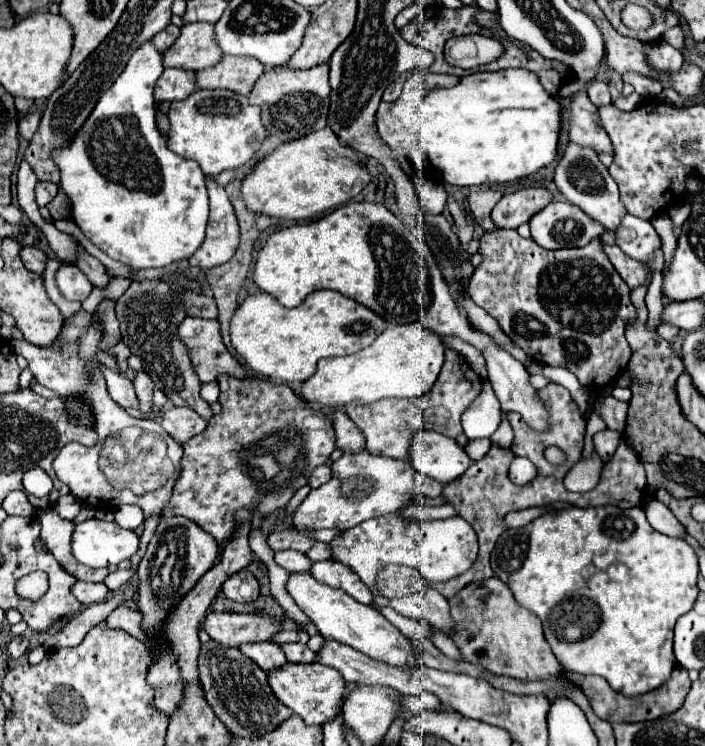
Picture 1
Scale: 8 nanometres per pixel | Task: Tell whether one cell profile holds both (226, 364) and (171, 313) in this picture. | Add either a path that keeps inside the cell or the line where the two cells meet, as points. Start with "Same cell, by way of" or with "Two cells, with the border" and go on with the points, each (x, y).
Two cells, with the border (186, 317), (186, 319), (181, 321), (180, 326), (177, 327), (177, 335), (186, 345), (191, 365), (200, 382)

